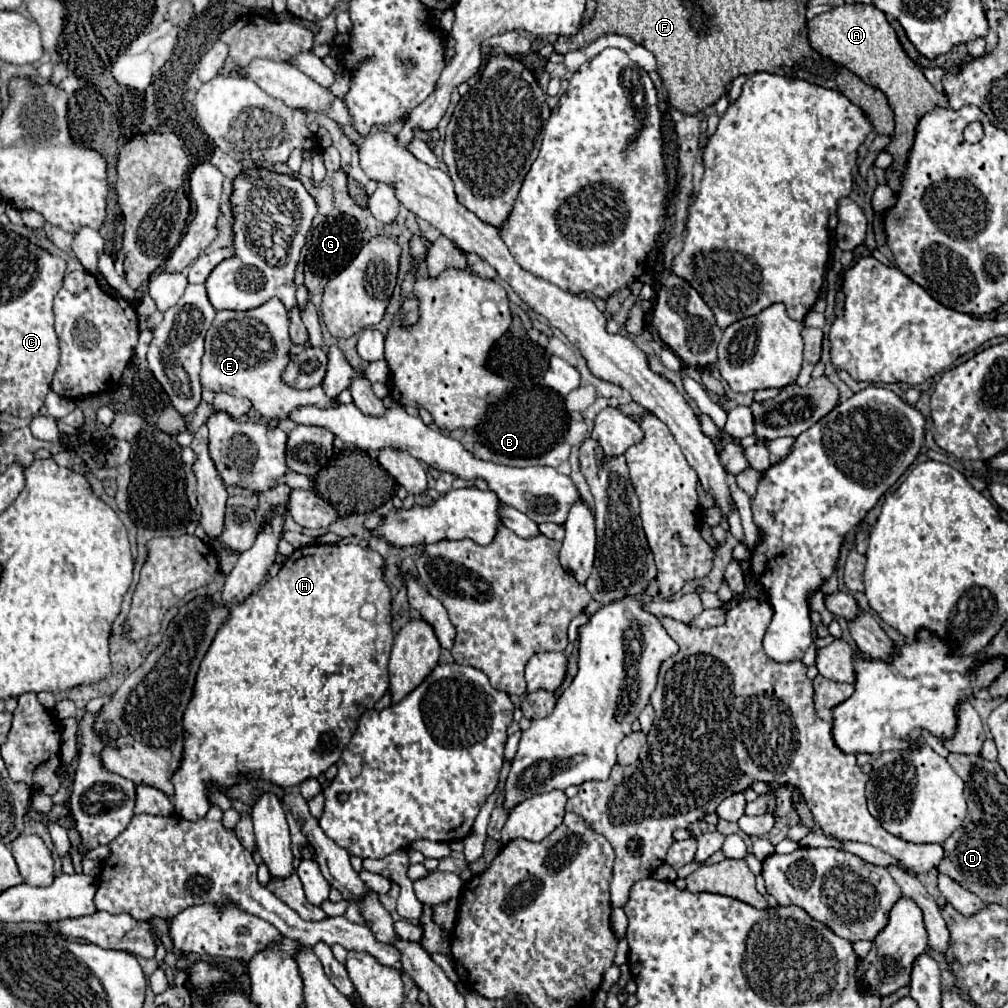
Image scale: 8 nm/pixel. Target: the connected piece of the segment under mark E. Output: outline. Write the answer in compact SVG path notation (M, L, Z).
M278 298L268 300L266 304L246 310L220 310L206 334L206 354L202 358L200 380L202 386L210 392L228 392L232 396L244 396L252 402L264 418L288 420L292 410L316 404L318 408L332 408L338 404L336 398L328 398L322 386L312 390L294 390L284 384L282 374L290 362L290 336L288 336L288 316L286 308Z

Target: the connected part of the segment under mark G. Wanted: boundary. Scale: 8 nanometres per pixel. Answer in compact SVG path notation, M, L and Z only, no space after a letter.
M318 214L314 218L314 224L306 238L306 256L304 256L304 274L306 282L304 286L310 290L310 294L320 294L326 286L326 282L340 274L360 252L362 248L362 232L358 222L352 216L322 216Z

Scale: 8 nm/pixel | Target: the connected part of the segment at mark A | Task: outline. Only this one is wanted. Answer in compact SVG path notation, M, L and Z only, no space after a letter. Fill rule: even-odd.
M850 2L844 6L832 8L830 12L824 12L808 20L808 38L810 38L810 46L816 52L834 60L840 66L846 66L856 76L860 76L866 84L872 84L886 94L896 114L896 132L892 136L892 142L886 148L894 156L894 164L888 170L886 180L894 192L900 192L904 168L908 164L908 152L916 136L916 124L920 122L920 116L932 112L932 108L938 108L938 106L948 108L946 96L936 92L934 86L922 74L922 70L912 62L912 58L908 58L902 44L898 42L894 28L888 24L884 12L880 12L876 6Z

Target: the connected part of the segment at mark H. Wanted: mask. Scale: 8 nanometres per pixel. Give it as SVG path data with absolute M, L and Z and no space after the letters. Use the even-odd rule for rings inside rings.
M312 544L312 546L304 546L292 552L292 556L286 558L286 562L282 564L280 572L266 580L264 586L260 586L260 590L256 594L250 594L250 598L246 598L242 604L234 606L230 618L220 626L210 650L206 652L198 676L196 676L196 684L194 684L194 694L192 700L188 704L188 710L184 714L184 728L188 732L188 738L184 742L184 760L178 768L178 772L172 776L172 784L174 784L174 808L176 814L186 818L186 820L200 820L206 816L208 808L212 806L206 792L208 792L208 782L212 782L216 788L228 788L234 782L234 776L240 774L250 774L254 778L262 778L262 780L270 780L282 788L290 788L290 786L298 786L300 782L304 782L306 778L318 778L322 772L326 772L326 768L330 768L332 764L336 764L342 756L342 750L348 746L354 728L358 726L358 718L362 716L362 712L366 712L368 708L374 708L374 704L388 692L390 688L390 678L388 678L388 658L390 658L390 644L394 644L394 632L392 632L392 596L388 594L388 586L384 582L384 560L378 552L358 546L358 544ZM372 602L376 606L376 616L374 620L366 620L360 616L360 608Z

